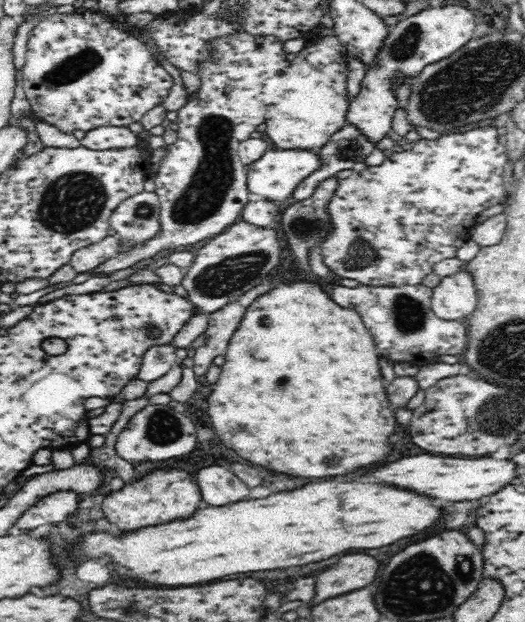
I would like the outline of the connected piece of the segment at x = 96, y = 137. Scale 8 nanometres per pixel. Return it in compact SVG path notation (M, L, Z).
M105 126L86 131L79 141L89 149L107 149L134 146L140 138L141 135L134 133L129 127Z

